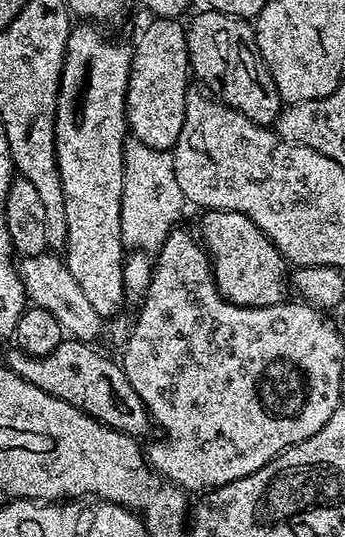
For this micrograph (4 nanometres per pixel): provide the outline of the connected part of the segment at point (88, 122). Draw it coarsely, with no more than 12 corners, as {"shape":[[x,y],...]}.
{"shape":[[66,42],[56,165],[64,265],[124,308],[122,178],[132,48]]}

